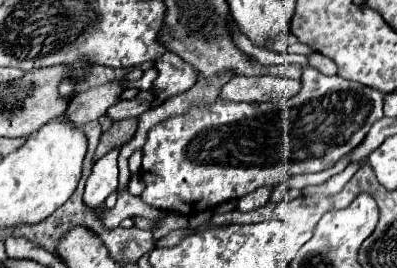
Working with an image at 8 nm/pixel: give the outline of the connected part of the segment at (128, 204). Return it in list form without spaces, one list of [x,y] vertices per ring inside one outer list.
[[[121,191],[117,205],[113,209],[105,209],[105,227],[115,227],[123,219],[133,215],[141,215],[145,219],[157,219],[163,215],[163,211],[147,207],[147,203],[143,203],[139,197],[131,195],[129,191]]]

